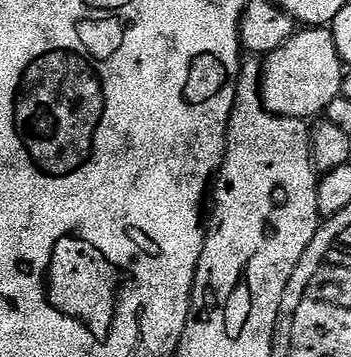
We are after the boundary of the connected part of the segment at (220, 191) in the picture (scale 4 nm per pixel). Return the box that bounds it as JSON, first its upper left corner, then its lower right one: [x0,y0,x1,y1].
[206,58,320,334]

